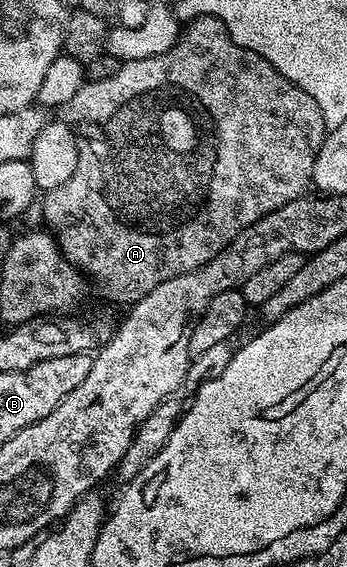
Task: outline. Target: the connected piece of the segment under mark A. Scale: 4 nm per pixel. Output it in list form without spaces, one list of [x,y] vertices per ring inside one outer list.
[[[195,17],[187,22],[174,47],[170,47],[170,51],[162,51],[162,55],[123,62],[108,79],[85,80],[78,95],[70,99],[66,113],[67,120],[76,131],[78,167],[74,167],[74,175],[70,175],[62,187],[54,187],[43,194],[44,221],[49,225],[45,226],[54,234],[56,244],[75,269],[79,269],[85,278],[93,277],[110,300],[127,303],[141,301],[154,291],[154,287],[202,267],[235,237],[242,235],[246,227],[258,223],[258,219],[270,215],[270,211],[305,196],[307,189],[304,188],[309,188],[312,180],[314,159],[318,159],[318,151],[326,136],[322,107],[318,107],[302,87],[290,83],[273,65],[266,63],[262,55],[234,43],[222,22],[213,17]]]

